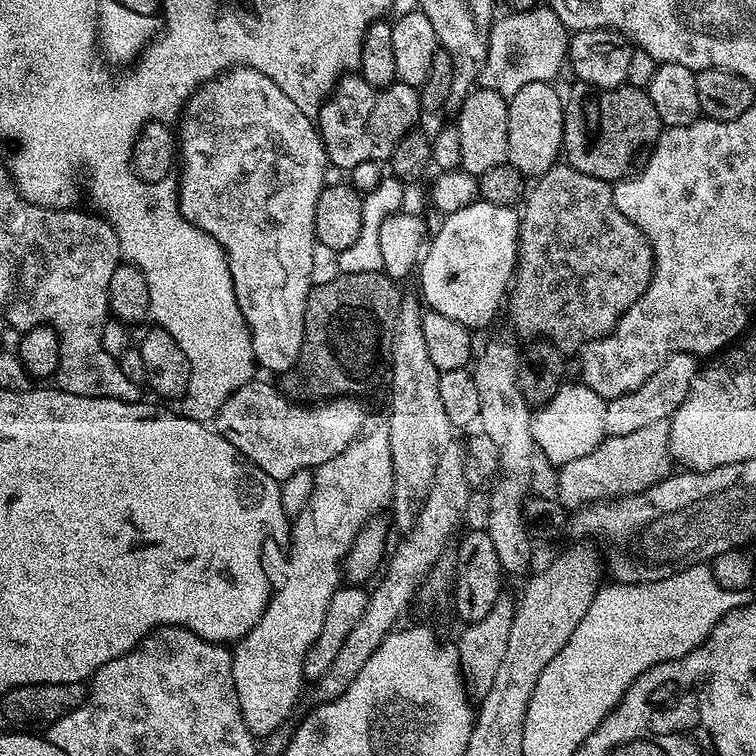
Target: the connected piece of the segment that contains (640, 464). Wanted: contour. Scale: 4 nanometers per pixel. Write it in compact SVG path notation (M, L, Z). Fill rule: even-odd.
M668 420L653 422L650 426L642 426L642 430L634 430L631 434L626 434L625 436L608 436L594 450L590 450L590 454L582 454L582 458L574 458L574 462L566 462L565 464L559 465L557 472L560 473L556 476L556 493L554 493L555 499L559 501L565 509L579 510L587 508L589 504L599 504L601 500L614 500L618 496L630 496L634 492L642 492L645 488L650 487L652 484L656 484L658 481L666 479L667 476L673 475L674 461L672 453L668 451L669 446L670 423Z

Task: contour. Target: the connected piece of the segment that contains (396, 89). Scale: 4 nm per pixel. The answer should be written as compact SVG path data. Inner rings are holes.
M363 75L342 76L332 89L331 96L321 104L318 113L320 141L324 143L324 153L328 156L329 165L333 169L360 168L371 160L387 161L404 136L417 127L416 119L421 116L420 93L414 86L397 82L389 84L386 88L375 88L370 86L370 82L364 80Z

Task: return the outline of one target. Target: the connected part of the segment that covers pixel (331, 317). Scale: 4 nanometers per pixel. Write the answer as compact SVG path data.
M383 270L338 274L330 282L316 284L308 294L304 311L304 341L300 357L291 372L283 373L282 391L285 396L297 402L323 402L334 400L337 396L359 397L360 392L372 388L372 379L376 376L376 367L380 364L380 347L391 341L398 319L398 309L402 292L396 289L397 281Z

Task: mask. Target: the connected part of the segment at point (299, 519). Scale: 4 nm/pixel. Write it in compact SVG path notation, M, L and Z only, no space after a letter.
M380 426L371 432L365 431L355 444L350 445L342 454L330 458L322 467L315 469L316 481L312 493L304 504L304 509L291 521L292 545L288 548L288 565L284 568L284 581L275 585L264 607L262 618L249 630L247 636L235 645L232 652L232 673L242 718L252 735L267 738L279 733L280 728L292 716L296 703L300 700L300 687L306 683L304 659L308 647L316 638L326 618L330 598L342 587L342 569L345 556L364 525L381 515L380 511L389 507L394 486L394 466L390 452L390 434L387 427Z

